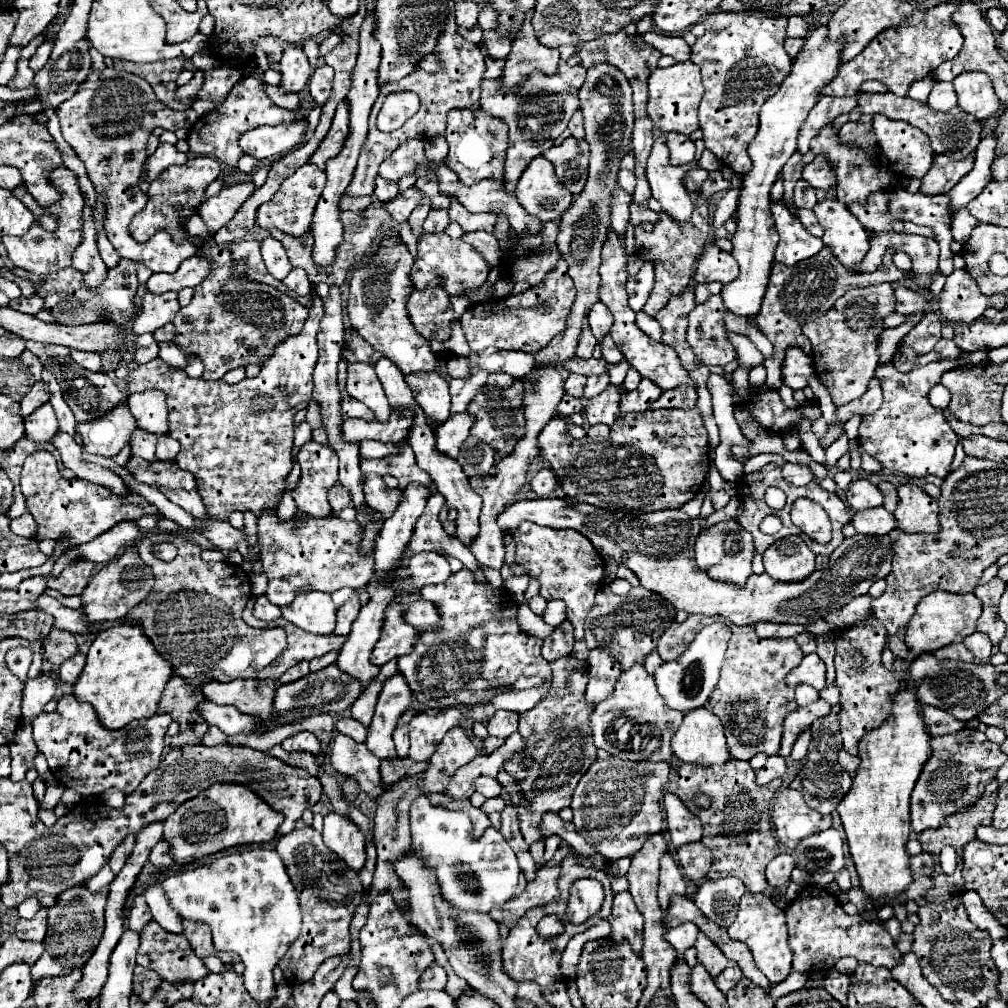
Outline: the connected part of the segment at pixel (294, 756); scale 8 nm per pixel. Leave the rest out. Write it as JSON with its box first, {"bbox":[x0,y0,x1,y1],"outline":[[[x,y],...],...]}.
{"bbox":[269,746,319,776],"outline":[[[273,746],[269,750],[271,756],[287,762],[289,766],[299,766],[305,768],[311,776],[319,774],[319,764],[317,764],[317,756],[315,754],[307,754],[307,752],[285,752],[281,746]]]}

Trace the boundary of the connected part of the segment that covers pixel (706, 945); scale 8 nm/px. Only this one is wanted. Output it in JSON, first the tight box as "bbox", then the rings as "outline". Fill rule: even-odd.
{"bbox":[683,934,727,978],"outline":[[[699,934],[695,946],[691,946],[691,948],[683,954],[683,958],[685,958],[685,962],[687,962],[689,966],[693,966],[695,962],[703,964],[713,978],[727,968],[727,956],[725,956],[705,934]]]}

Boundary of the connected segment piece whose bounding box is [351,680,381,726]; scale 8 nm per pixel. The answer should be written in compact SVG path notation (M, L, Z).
M371 682L363 694L355 700L355 704L351 706L351 712L353 712L353 718L359 720L363 726L369 726L371 724L371 718L373 718L373 710L375 710L375 702L377 702L377 696L379 696L379 690L381 690L381 682Z

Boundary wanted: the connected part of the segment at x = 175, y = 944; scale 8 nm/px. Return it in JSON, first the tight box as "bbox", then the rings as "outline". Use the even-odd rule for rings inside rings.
{"bbox":[137,920,209,982],"outline":[[[151,920],[141,930],[141,946],[137,952],[137,964],[149,970],[155,970],[165,982],[197,982],[209,974],[207,966],[203,964],[199,956],[195,956],[185,936],[163,930],[155,920]]]}

